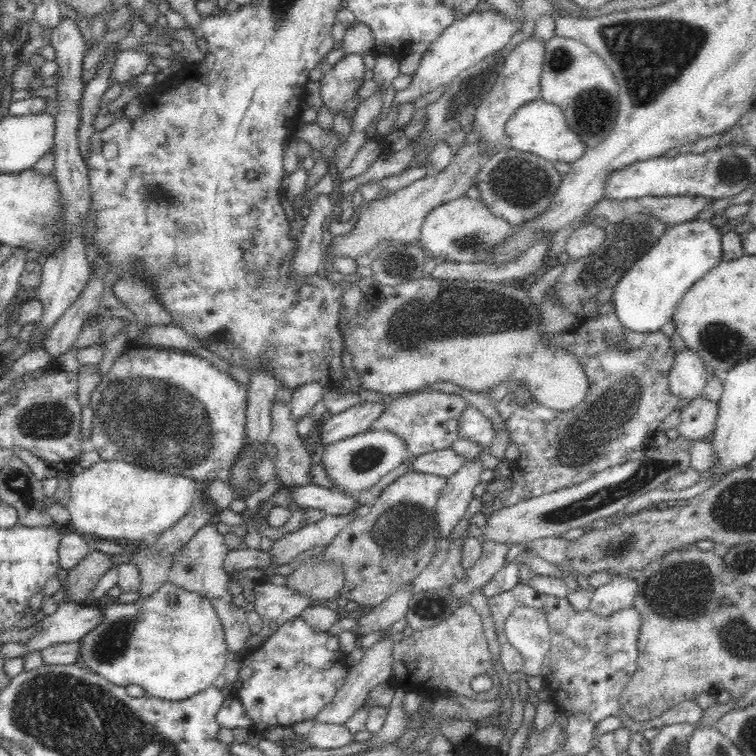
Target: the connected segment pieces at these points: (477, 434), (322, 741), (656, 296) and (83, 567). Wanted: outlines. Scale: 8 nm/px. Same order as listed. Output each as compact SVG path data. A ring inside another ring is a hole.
M469 403L460 416L458 431L458 438L476 442L483 448L490 446L496 438L490 420Z
M310 718L291 727L297 735L302 735L308 748L338 748L352 742L352 732L343 723L318 722Z
M686 221L668 226L656 244L644 252L612 288L610 303L622 327L635 333L659 331L670 321L684 292L721 261L720 234L710 221Z
M91 550L74 568L68 570L63 582L64 600L61 603L76 603L76 605L91 603L91 592L100 577L112 568L110 555Z

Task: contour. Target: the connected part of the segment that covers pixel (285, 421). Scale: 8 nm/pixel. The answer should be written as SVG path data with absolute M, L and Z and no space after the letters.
M273 401L271 407L271 434L269 442L278 449L275 474L281 486L310 484L312 457L301 442L296 421L292 417L292 404Z

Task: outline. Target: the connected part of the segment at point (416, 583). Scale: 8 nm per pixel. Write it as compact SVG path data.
M462 539L446 547L447 549L443 545L429 566L410 581L412 594L446 588L456 580L464 578L466 569L460 565Z

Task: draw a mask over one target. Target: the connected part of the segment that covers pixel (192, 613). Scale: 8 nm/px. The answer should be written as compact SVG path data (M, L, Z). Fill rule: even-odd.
M172 569L168 572L168 578L166 582L156 590L152 592L150 596L139 596L136 600L127 603L114 602L104 608L102 608L102 620L98 620L98 624L94 628L90 629L90 632L86 632L79 642L79 657L78 663L84 666L88 671L95 672L108 680L108 682L114 683L116 686L128 686L128 684L139 684L146 691L146 696L156 697L164 700L184 700L198 694L202 690L206 690L212 685L212 683L218 678L218 675L224 670L224 664L226 664L227 647L224 638L224 629L222 621L218 616L214 605L211 600L206 597L186 590L178 584L174 584L171 579Z

